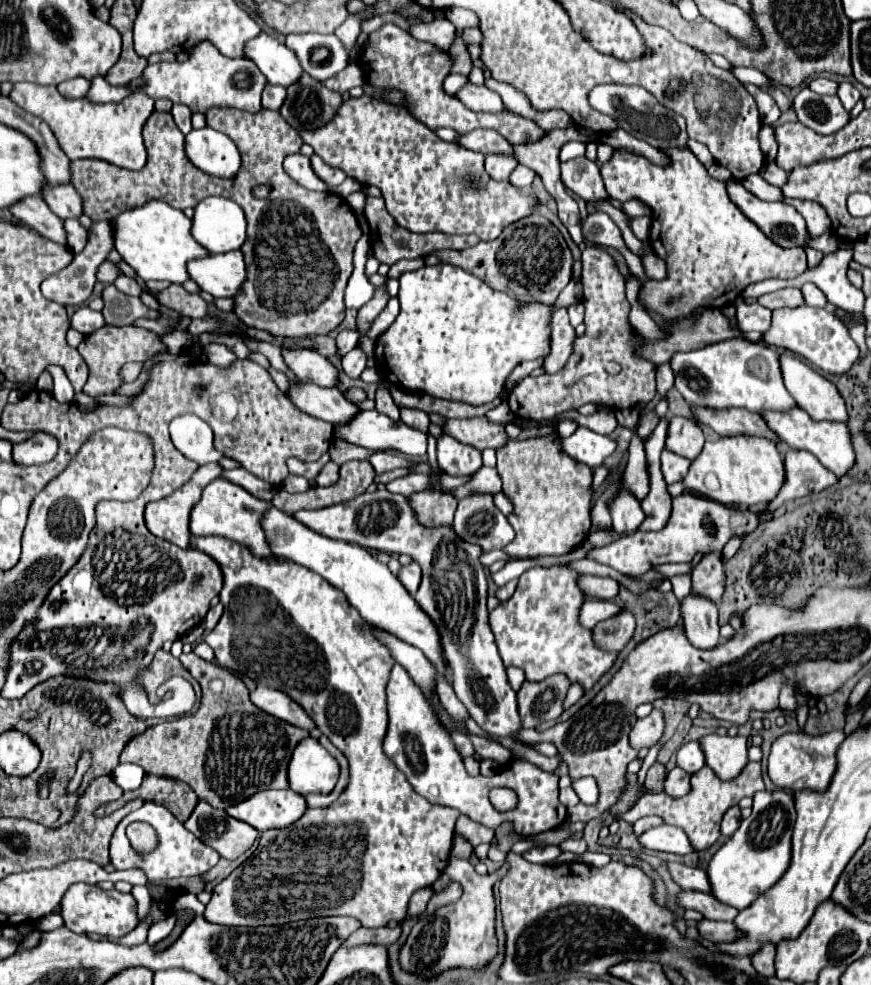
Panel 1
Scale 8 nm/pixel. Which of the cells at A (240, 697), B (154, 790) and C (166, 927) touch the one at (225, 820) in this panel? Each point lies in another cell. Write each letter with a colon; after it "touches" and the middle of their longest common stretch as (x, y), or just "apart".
A: touches (212, 805)
B: touches (192, 811)
C: apart

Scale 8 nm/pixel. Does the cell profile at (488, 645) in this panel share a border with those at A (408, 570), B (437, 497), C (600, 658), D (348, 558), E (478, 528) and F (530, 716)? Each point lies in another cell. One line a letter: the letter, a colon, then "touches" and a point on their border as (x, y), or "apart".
A: touches (420, 576)
B: touches (423, 523)
C: touches (494, 640)
D: touches (331, 537)
E: touches (465, 539)
F: touches (518, 709)

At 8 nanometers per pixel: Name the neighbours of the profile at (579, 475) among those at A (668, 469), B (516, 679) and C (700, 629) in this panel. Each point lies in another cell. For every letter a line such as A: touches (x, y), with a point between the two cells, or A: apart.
A: apart
B: apart
C: apart

